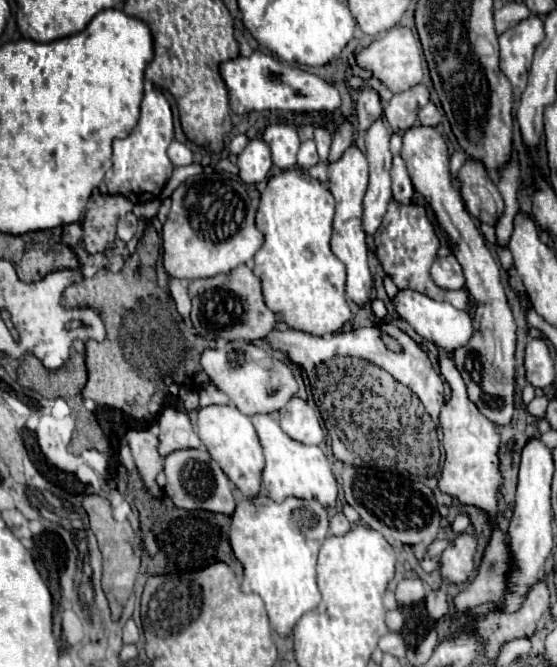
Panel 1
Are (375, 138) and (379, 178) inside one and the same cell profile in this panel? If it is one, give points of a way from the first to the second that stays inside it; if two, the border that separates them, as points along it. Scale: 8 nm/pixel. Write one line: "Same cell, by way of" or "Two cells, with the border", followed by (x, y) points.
Same cell, by way of (378, 158)

